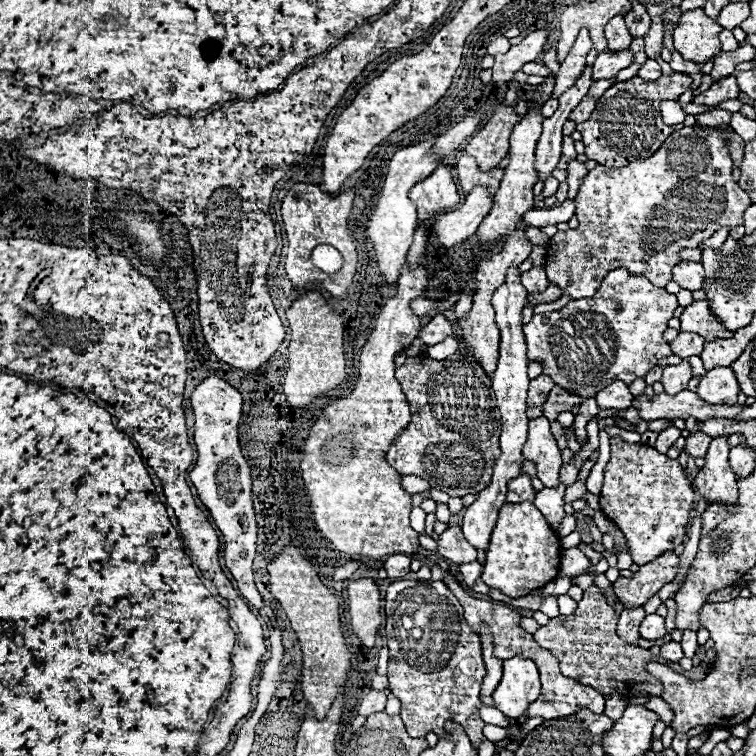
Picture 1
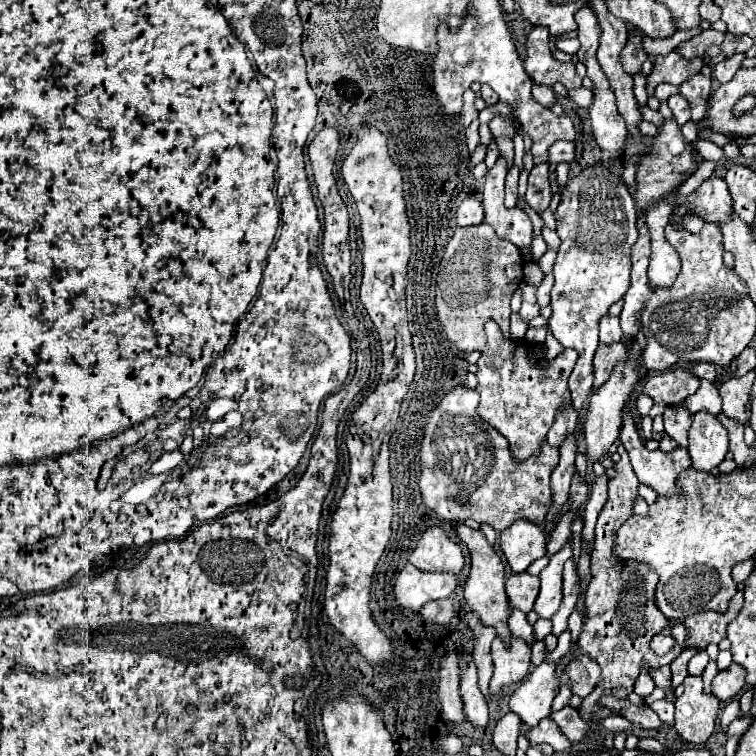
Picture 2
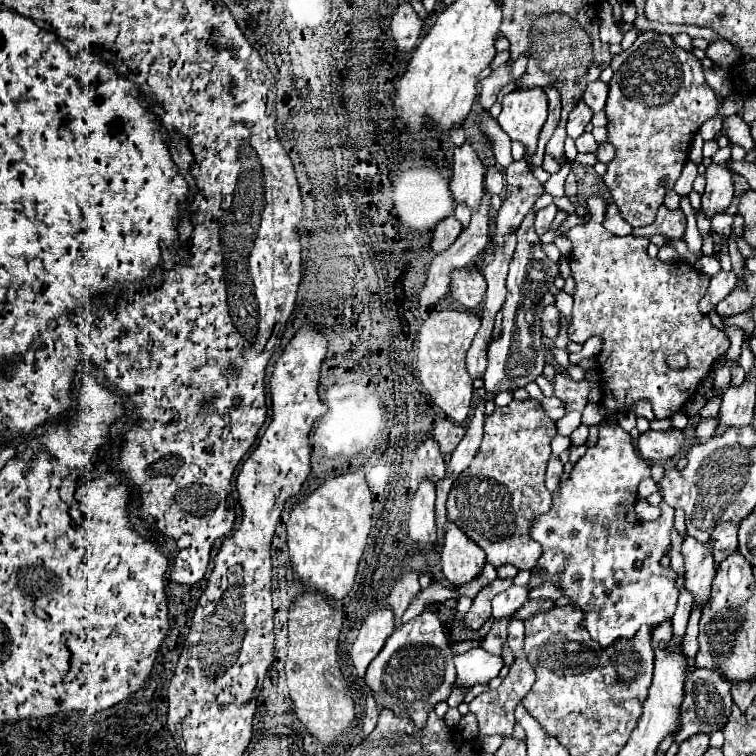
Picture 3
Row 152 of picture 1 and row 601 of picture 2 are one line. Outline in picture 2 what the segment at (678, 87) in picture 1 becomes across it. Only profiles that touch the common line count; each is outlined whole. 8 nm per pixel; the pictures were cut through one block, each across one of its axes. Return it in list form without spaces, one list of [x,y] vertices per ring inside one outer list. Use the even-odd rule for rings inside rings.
[[[618,442],[618,454],[620,460],[614,464],[616,476],[608,480],[608,502],[604,504],[598,522],[596,522],[596,542],[594,542],[594,552],[592,552],[592,582],[586,590],[586,608],[588,608],[588,618],[584,622],[582,634],[580,634],[580,648],[584,654],[594,658],[602,670],[602,682],[594,688],[590,696],[584,698],[582,706],[578,712],[582,718],[588,722],[590,732],[598,734],[600,732],[600,722],[592,718],[596,714],[598,718],[614,716],[610,710],[600,708],[596,702],[602,694],[612,694],[618,698],[626,698],[634,690],[634,682],[640,676],[642,668],[660,668],[662,664],[670,664],[684,648],[686,640],[686,628],[682,624],[676,626],[676,648],[670,650],[664,656],[656,656],[654,650],[650,648],[652,636],[662,632],[670,620],[662,616],[662,612],[654,606],[654,590],[658,576],[640,562],[618,562],[616,556],[612,556],[612,544],[614,544],[614,534],[618,526],[626,518],[632,516],[632,504],[634,498],[638,496],[638,478],[630,466],[630,458],[624,450],[624,446]]]

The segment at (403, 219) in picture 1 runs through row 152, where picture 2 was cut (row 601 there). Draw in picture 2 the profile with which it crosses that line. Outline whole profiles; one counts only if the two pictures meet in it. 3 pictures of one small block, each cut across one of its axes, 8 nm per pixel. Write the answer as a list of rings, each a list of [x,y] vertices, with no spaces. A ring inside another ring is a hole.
[[[406,564],[396,578],[394,598],[402,610],[420,610],[426,602],[450,598],[456,576],[446,572],[422,572]]]

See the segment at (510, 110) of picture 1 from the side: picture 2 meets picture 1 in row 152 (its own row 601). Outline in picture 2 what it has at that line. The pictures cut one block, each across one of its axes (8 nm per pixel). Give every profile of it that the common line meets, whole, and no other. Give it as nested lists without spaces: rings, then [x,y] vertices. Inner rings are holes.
[[[460,524],[456,528],[456,536],[470,550],[470,574],[466,578],[466,584],[464,584],[464,598],[470,604],[470,608],[474,610],[474,614],[478,614],[482,618],[484,626],[496,628],[498,636],[506,642],[510,638],[510,630],[508,630],[508,614],[510,614],[508,610],[510,610],[510,604],[508,604],[506,590],[504,590],[504,564],[496,556],[494,548],[486,542],[482,532],[464,528],[464,524]]]

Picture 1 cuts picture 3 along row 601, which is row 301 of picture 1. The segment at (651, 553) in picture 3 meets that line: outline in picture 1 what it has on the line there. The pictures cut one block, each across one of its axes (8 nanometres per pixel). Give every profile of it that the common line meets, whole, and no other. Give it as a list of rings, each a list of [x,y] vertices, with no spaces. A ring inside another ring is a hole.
[[[616,268],[606,274],[602,286],[596,290],[594,298],[570,300],[564,308],[534,314],[528,324],[524,324],[528,358],[542,364],[542,372],[554,380],[556,386],[568,390],[580,398],[594,398],[604,386],[614,380],[622,380],[632,384],[636,378],[644,378],[658,360],[672,356],[670,344],[662,338],[668,328],[668,320],[672,318],[678,300],[670,294],[670,302],[666,302],[666,288],[658,288],[646,278],[630,274],[626,268]]]

